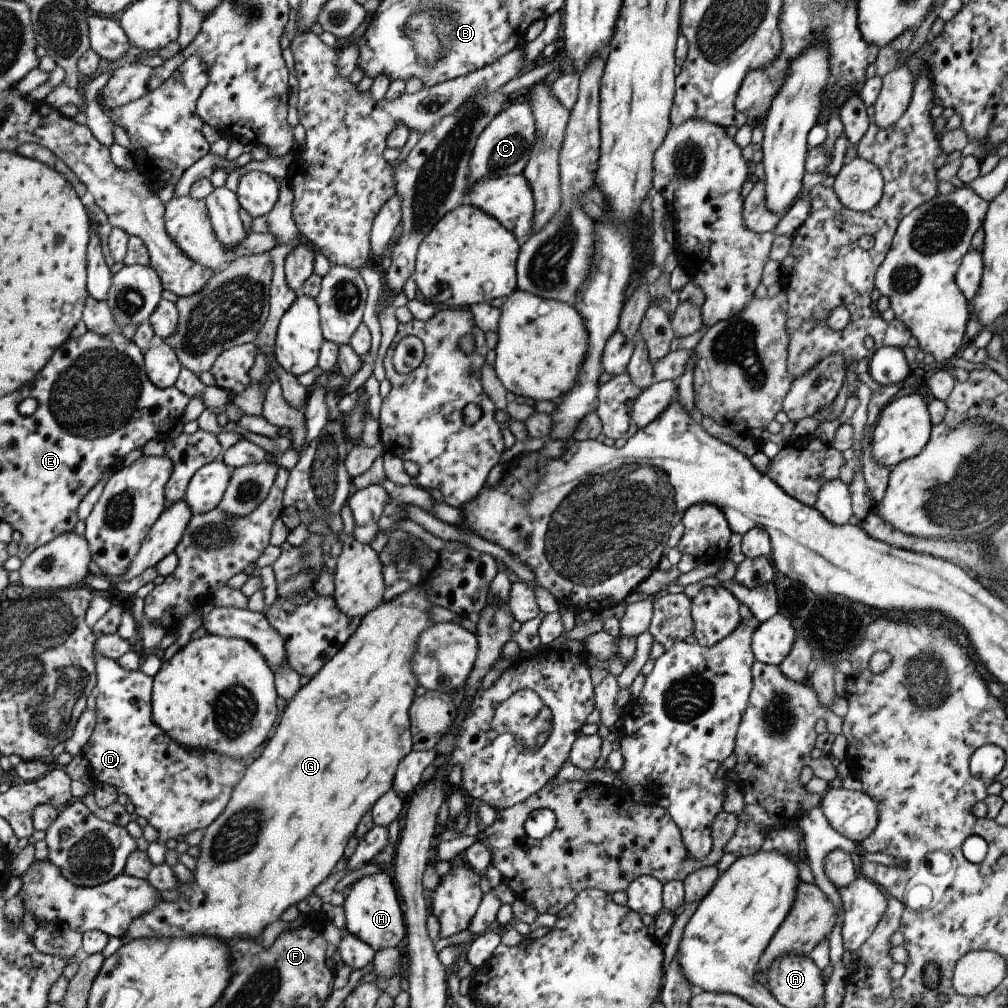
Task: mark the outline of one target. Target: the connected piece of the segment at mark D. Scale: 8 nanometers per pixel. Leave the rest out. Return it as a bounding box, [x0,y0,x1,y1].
[82,653,246,865]

